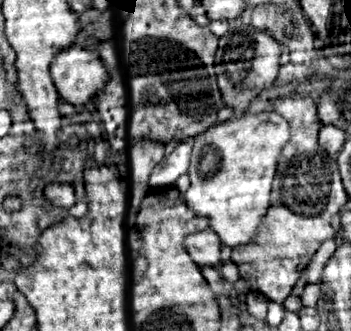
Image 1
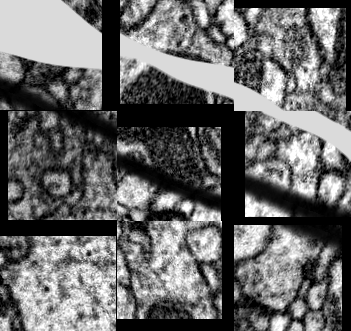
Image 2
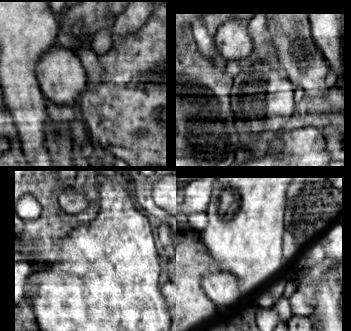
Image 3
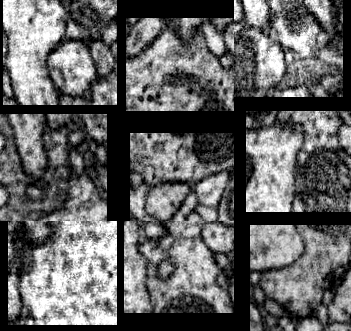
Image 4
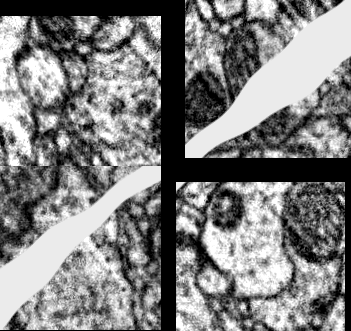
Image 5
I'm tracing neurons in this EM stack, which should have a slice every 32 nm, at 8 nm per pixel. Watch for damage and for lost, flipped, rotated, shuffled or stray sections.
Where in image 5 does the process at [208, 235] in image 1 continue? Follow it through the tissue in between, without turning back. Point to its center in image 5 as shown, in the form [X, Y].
[214, 284]

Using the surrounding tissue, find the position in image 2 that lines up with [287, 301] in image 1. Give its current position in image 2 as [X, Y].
[292, 307]

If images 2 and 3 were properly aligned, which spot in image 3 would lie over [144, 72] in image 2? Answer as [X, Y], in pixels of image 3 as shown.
[150, 60]

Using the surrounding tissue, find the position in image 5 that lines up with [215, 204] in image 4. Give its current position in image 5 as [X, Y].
[203, 206]

